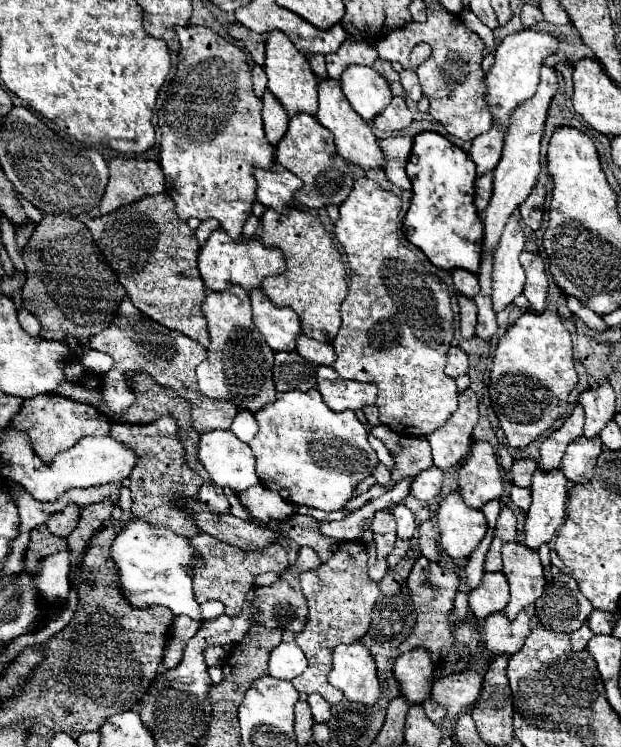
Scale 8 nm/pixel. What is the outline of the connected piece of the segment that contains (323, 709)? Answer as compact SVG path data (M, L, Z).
M311 694L307 702L311 706L311 712L313 712L315 722L327 722L329 720L329 716L331 716L331 704L323 696Z

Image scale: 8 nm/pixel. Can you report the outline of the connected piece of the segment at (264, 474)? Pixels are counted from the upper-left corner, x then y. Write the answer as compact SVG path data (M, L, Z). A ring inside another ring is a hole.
M315 388L279 394L273 404L257 410L255 418L259 432L249 446L257 458L257 476L265 488L281 494L287 502L325 512L341 510L355 486L379 464L367 440L367 426L357 420L353 410L333 412Z

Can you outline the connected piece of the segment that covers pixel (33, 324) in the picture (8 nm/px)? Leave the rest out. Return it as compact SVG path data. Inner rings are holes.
M25 308L19 312L19 322L21 322L23 330L25 330L29 336L33 336L33 338L39 338L39 336L41 336L41 324L39 324L39 320L37 320L31 312L27 312Z

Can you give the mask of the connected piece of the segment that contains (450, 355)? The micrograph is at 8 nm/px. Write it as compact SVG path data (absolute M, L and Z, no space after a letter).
M451 346L447 352L447 366L445 366L445 374L457 378L461 374L465 374L469 368L469 358L467 354L459 348L459 346Z

